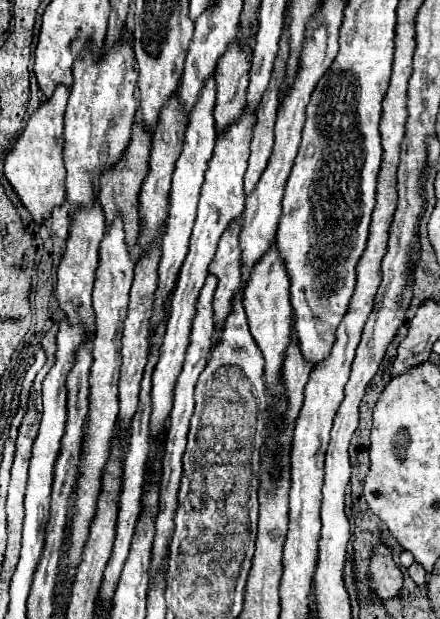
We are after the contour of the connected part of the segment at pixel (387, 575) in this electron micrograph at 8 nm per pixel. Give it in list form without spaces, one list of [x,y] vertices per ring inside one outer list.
[[[384,544],[372,546],[368,576],[370,576],[370,592],[374,592],[380,600],[394,598],[402,588],[402,572],[394,564],[392,554]]]

